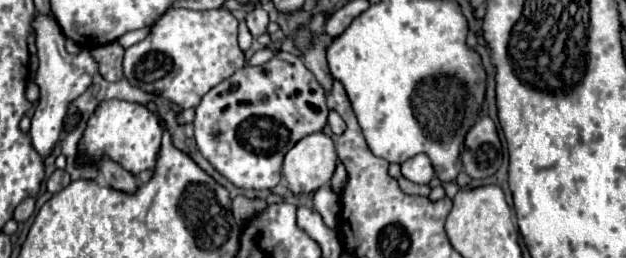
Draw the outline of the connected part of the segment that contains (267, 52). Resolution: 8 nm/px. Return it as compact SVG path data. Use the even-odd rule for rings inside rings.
M266 47L254 53L254 55L247 63L249 66L257 66L264 64L265 62L269 61L276 53L277 50L272 50L269 47Z

